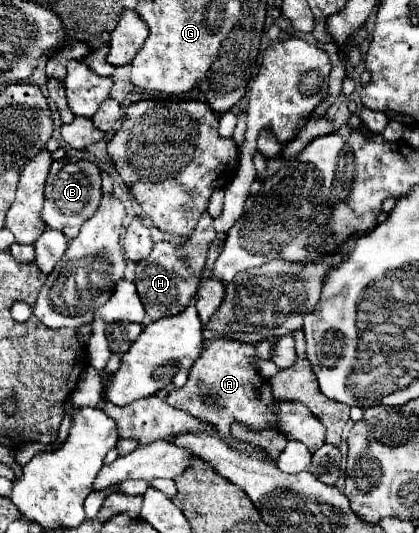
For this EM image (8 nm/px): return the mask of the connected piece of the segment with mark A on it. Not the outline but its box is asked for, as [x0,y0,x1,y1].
[166,340,326,454]

